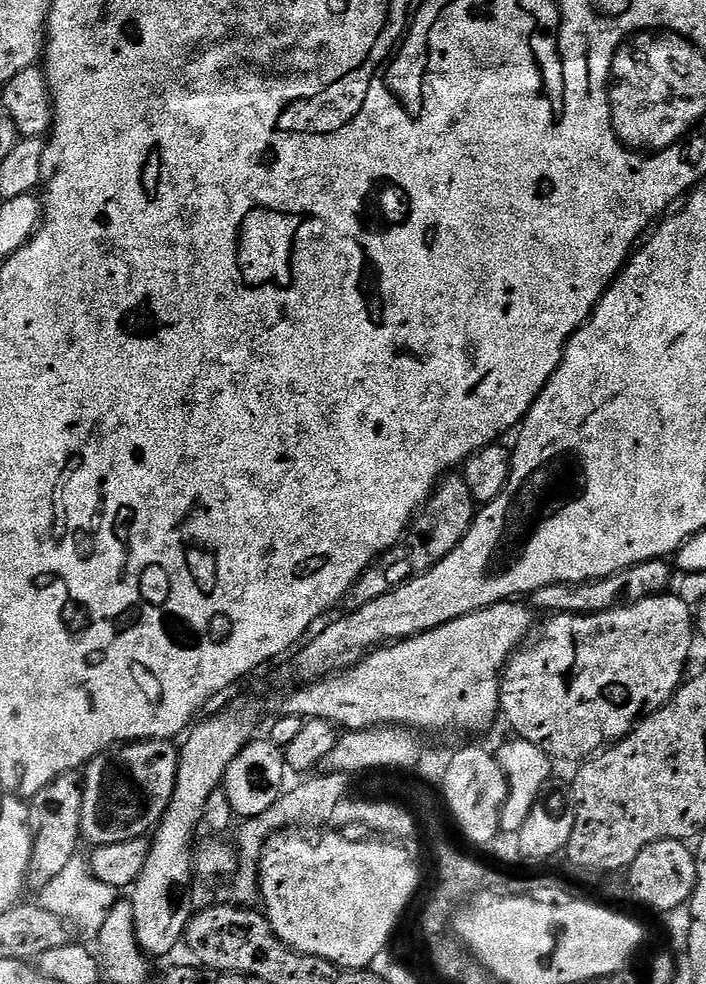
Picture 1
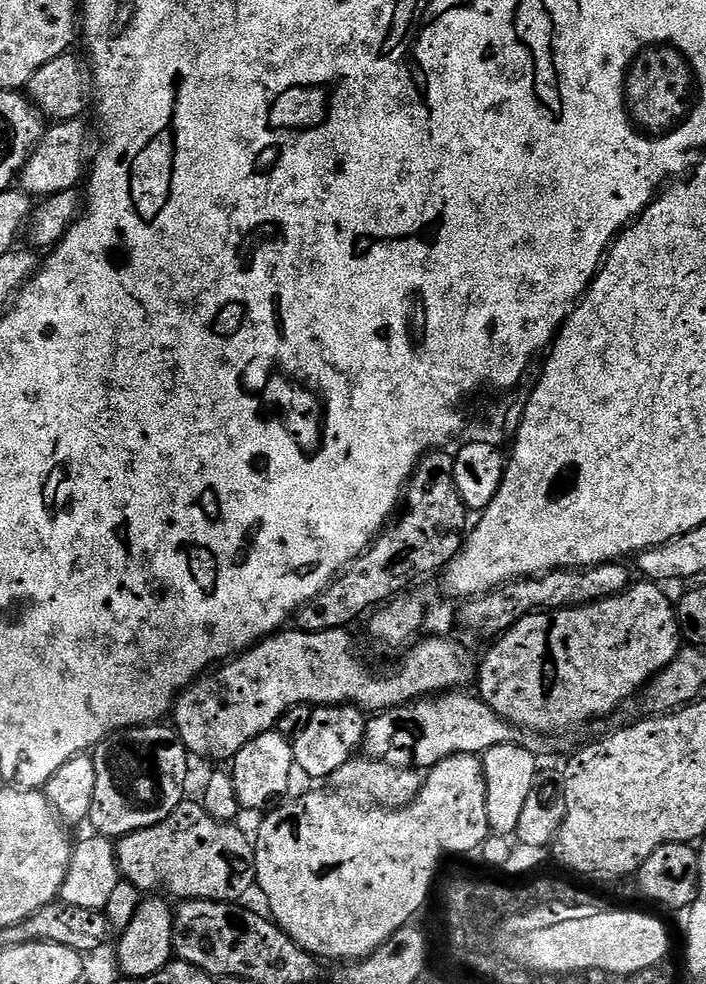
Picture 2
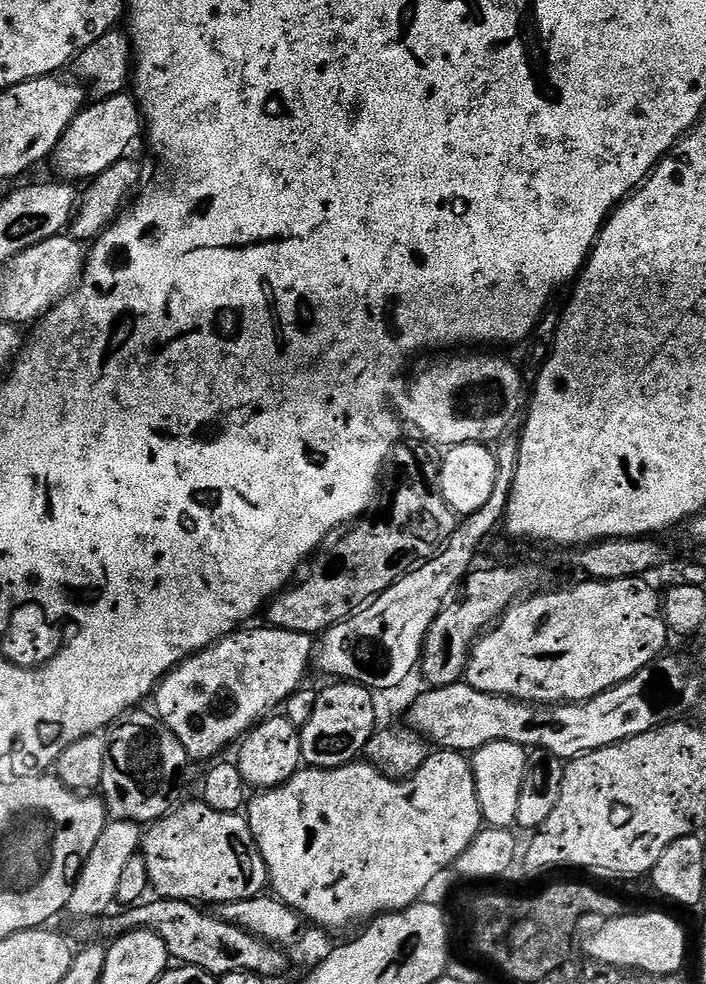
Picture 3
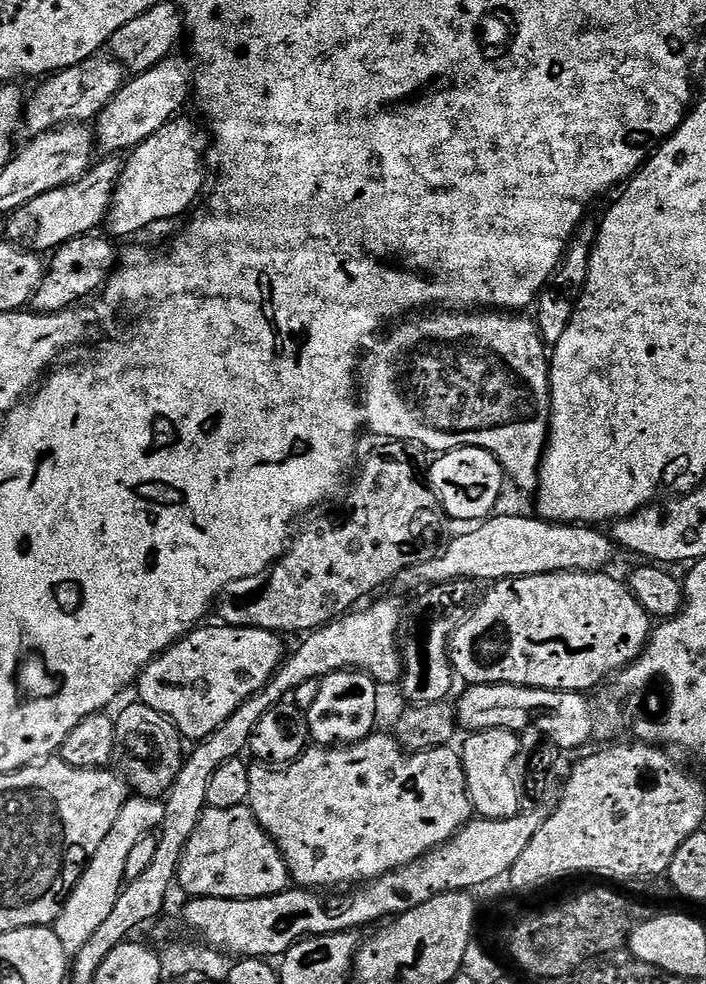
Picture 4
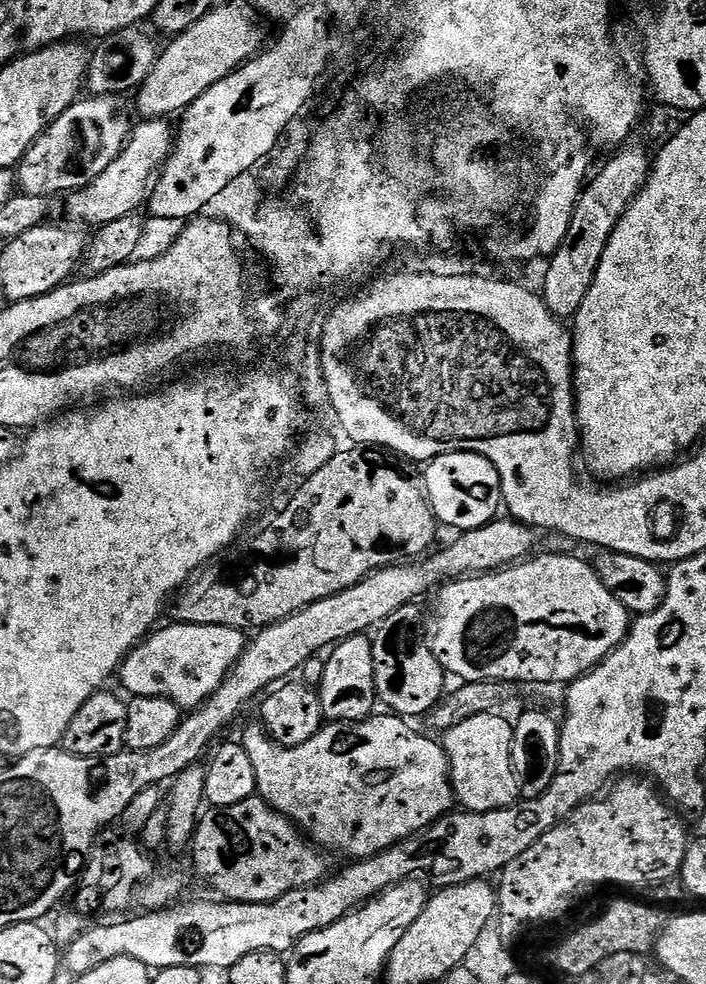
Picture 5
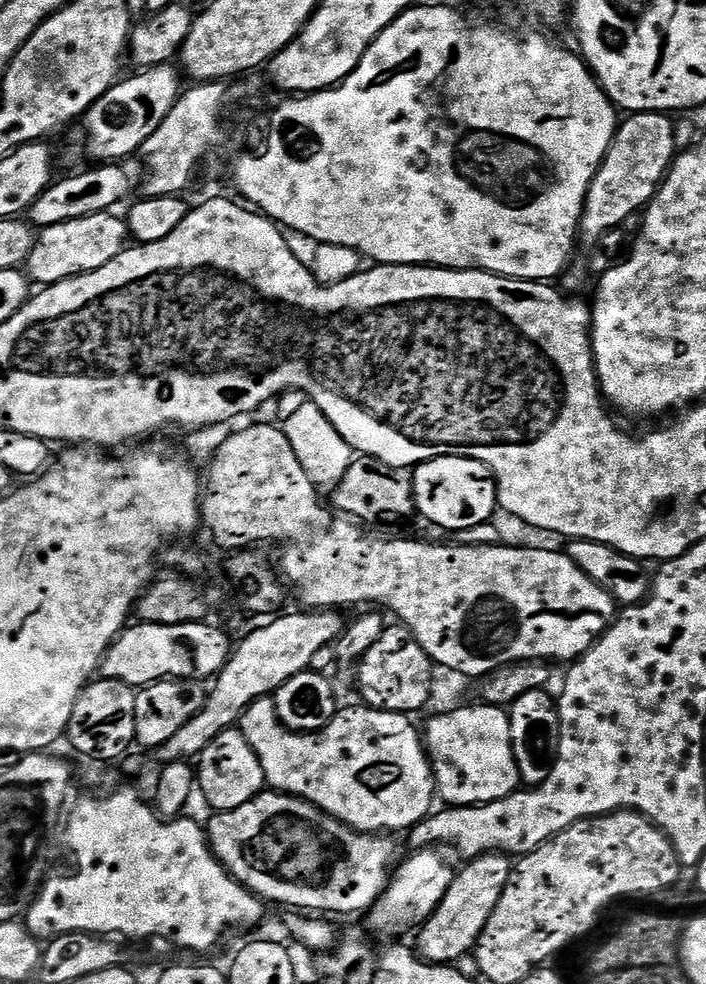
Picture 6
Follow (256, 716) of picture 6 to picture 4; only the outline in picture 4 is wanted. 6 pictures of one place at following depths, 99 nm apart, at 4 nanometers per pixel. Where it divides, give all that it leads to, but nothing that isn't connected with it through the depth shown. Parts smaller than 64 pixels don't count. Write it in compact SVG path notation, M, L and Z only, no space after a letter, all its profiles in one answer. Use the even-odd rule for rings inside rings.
M373 734L356 744L341 744L339 746L312 746L293 760L292 763L277 767L273 770L263 762L256 762L248 769L250 774L250 794L247 807L251 808L254 818L262 826L262 830L272 841L280 847L284 861L288 867L288 875L299 887L309 890L325 890L324 888L336 888L339 884L347 886L359 886L369 880L377 880L378 877L392 872L395 868L406 866L414 862L418 857L425 856L430 850L434 850L440 844L448 841L452 835L463 828L469 820L473 819L474 809L472 799L468 796L468 783L464 773L464 761L461 753L456 752L452 746L428 749L425 752L413 752L409 754L401 747L399 741L392 734Z

